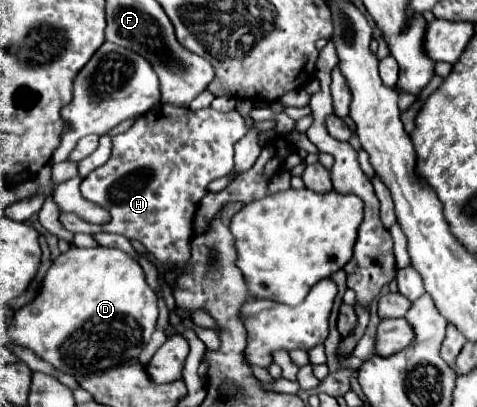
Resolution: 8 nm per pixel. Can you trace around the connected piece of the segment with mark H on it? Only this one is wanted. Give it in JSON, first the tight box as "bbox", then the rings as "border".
{"bbox":[61,103,247,287],"border":[[[159,103],[145,115],[137,117],[129,131],[113,137],[111,157],[105,165],[89,173],[81,183],[81,195],[93,203],[99,203],[111,213],[107,225],[91,225],[77,215],[67,215],[61,219],[63,227],[71,233],[119,233],[127,239],[141,241],[147,251],[165,267],[167,285],[173,287],[177,277],[185,271],[187,259],[191,257],[191,239],[195,231],[191,227],[195,217],[195,207],[199,207],[203,195],[207,195],[207,185],[233,169],[233,145],[247,133],[243,117],[237,111],[219,113],[215,109],[191,111],[189,107],[175,107],[169,103]]]}

